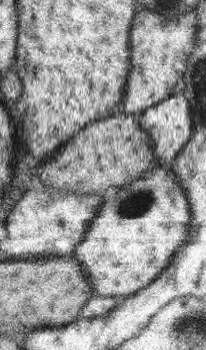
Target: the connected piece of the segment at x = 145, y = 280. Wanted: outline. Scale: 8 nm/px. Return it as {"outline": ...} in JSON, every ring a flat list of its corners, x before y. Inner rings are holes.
{"outline":[[154,167,144,177,104,196,84,239,75,245,73,257,86,271,96,296,129,296,154,281,170,263,176,248,185,244,190,218,185,189,168,167]]}

